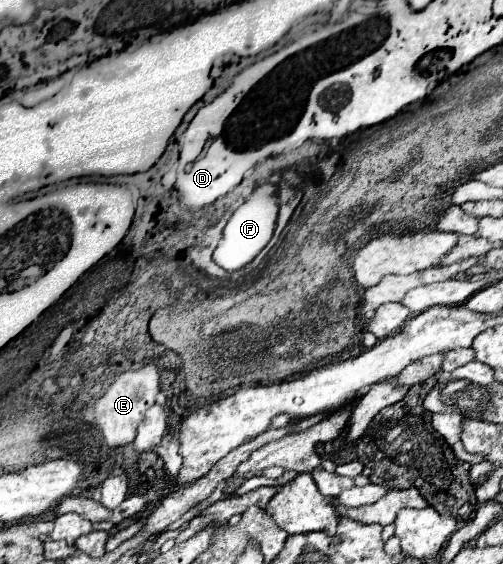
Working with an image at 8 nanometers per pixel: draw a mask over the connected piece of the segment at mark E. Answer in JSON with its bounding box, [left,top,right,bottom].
[95,364,159,448]

